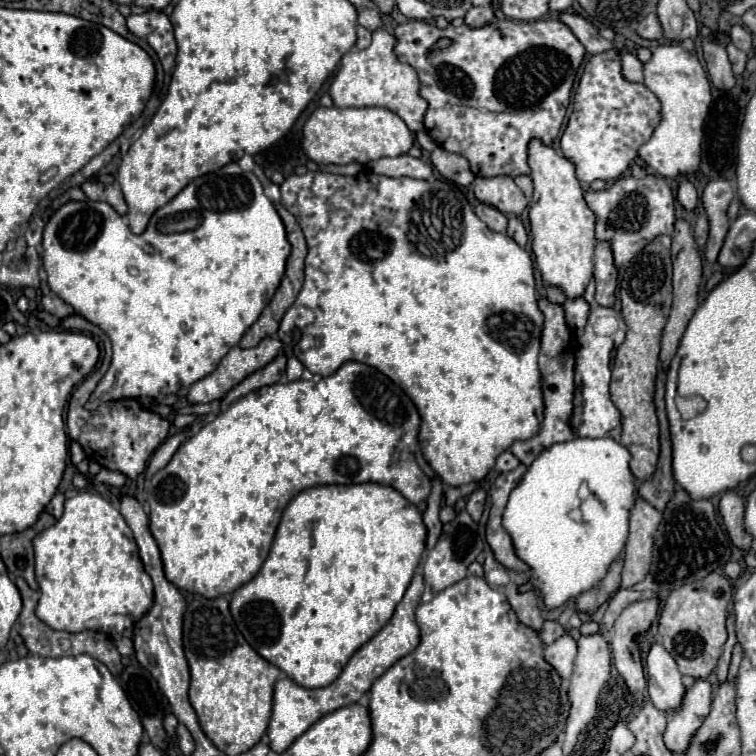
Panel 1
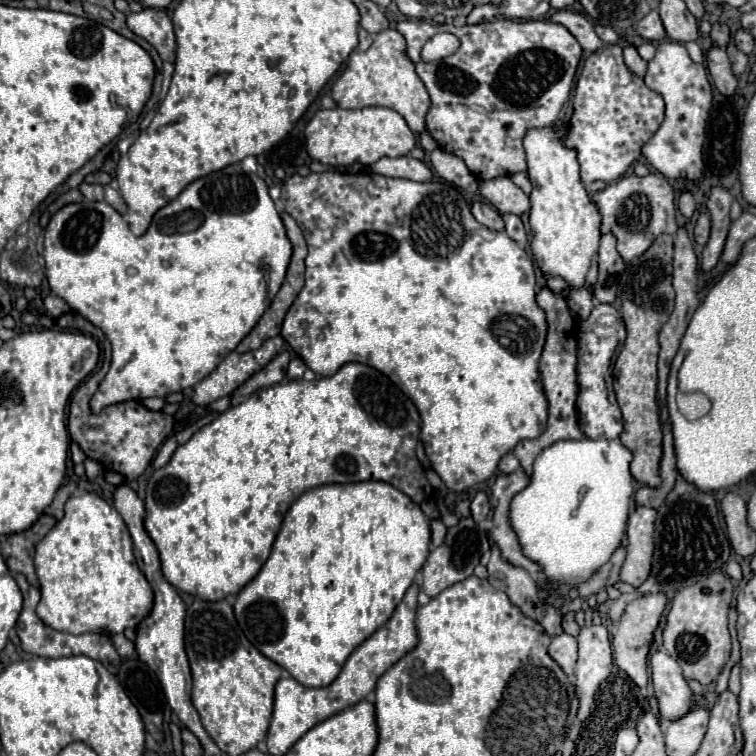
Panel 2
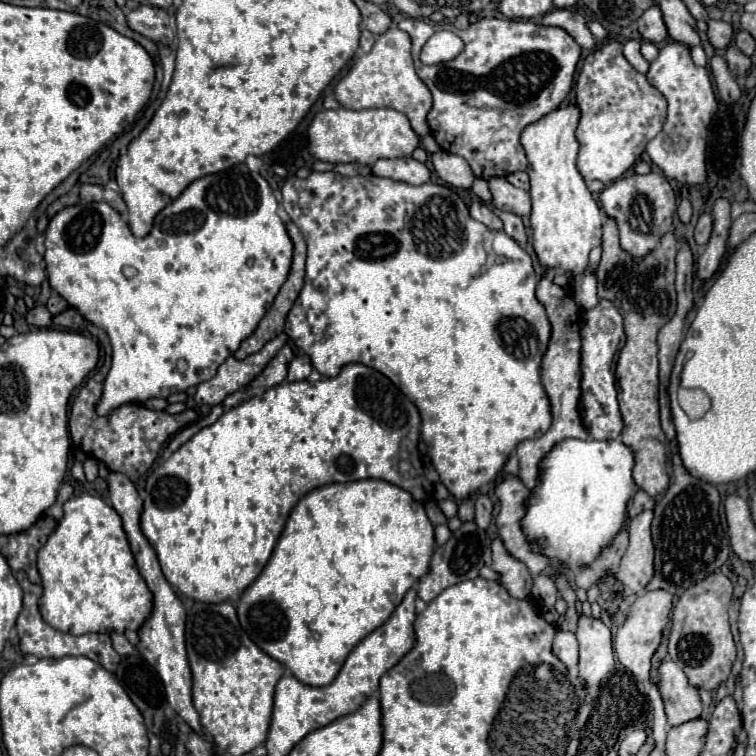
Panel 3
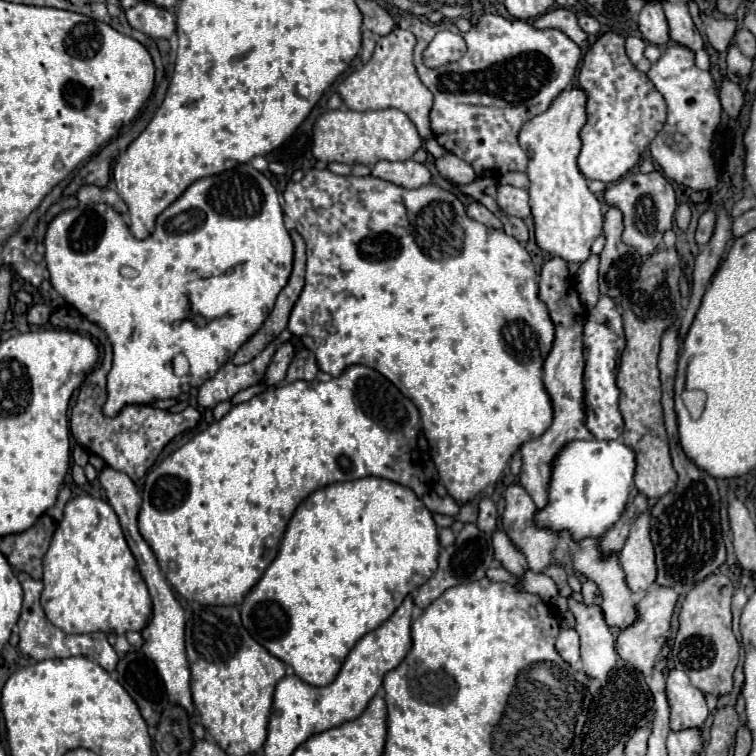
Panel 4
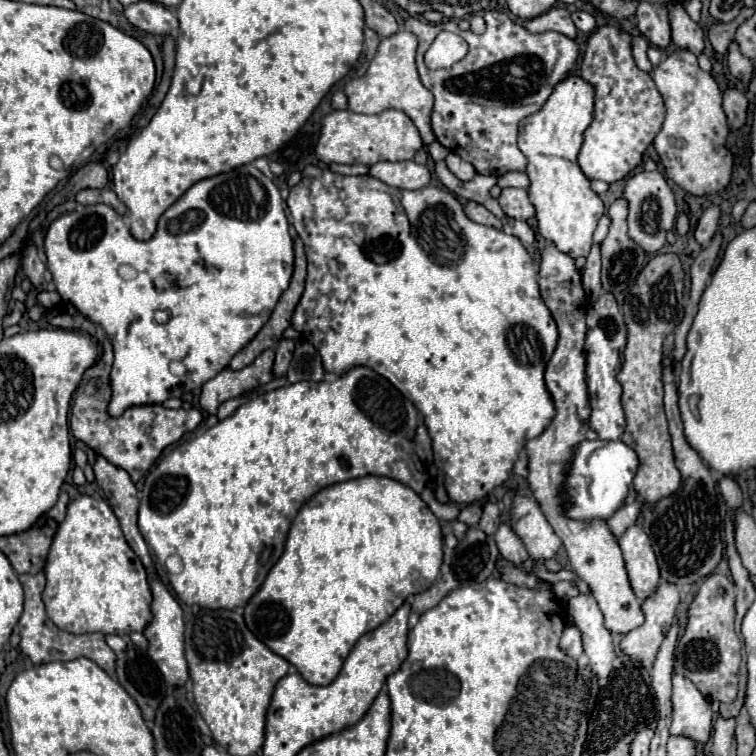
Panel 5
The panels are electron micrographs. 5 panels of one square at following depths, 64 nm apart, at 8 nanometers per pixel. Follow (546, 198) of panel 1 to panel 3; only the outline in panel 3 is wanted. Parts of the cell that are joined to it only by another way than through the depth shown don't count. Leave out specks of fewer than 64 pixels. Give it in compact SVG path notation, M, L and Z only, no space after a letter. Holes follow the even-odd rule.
M576 104L550 112L542 120L530 124L522 132L522 146L528 156L530 174L532 248L538 262L548 268L560 268L574 276L580 276L588 268L588 254L600 246L604 216L598 202L586 188L584 178L576 168L578 140L574 136L580 110Z

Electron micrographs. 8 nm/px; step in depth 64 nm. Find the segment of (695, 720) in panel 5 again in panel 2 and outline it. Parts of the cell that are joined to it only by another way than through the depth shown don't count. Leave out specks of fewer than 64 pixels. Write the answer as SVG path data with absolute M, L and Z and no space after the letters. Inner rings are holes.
M658 650L650 658L650 668L654 696L658 700L658 710L662 718L676 720L684 716L690 710L692 690L682 676L682 668L678 668L678 662L664 650Z

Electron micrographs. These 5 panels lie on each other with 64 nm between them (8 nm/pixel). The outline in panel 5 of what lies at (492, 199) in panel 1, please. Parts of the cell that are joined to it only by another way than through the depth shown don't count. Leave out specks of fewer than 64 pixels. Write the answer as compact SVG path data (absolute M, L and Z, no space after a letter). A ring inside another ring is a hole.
M504 188L498 196L498 202L506 216L528 220L534 216L534 206L528 200L528 192L524 188Z

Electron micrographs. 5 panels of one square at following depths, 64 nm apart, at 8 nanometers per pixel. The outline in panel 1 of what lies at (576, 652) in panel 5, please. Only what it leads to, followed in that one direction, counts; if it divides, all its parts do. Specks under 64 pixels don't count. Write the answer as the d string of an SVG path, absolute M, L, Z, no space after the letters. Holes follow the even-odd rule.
M568 634L552 642L550 646L544 648L544 660L562 676L562 680L570 680L572 676L572 666L574 666L574 656L576 656L576 640Z

